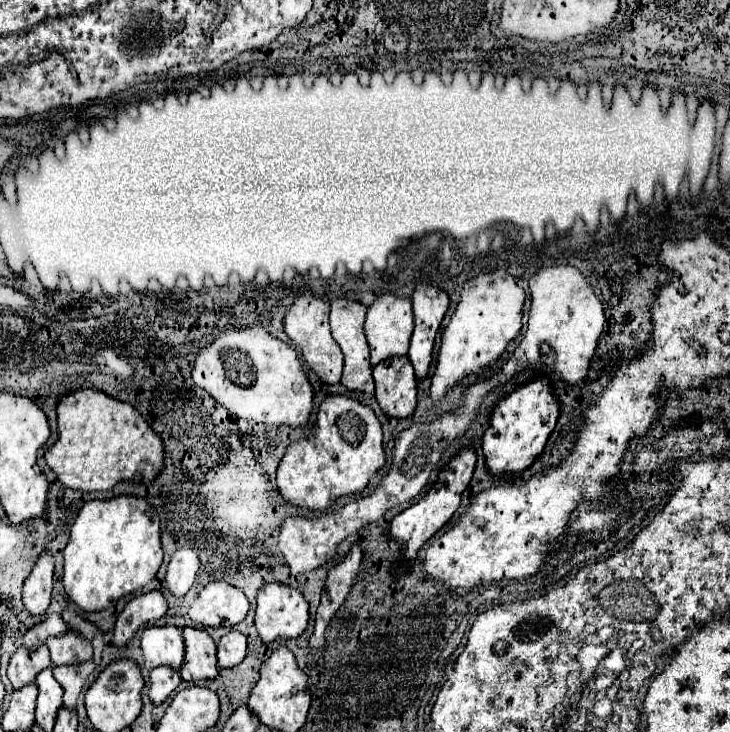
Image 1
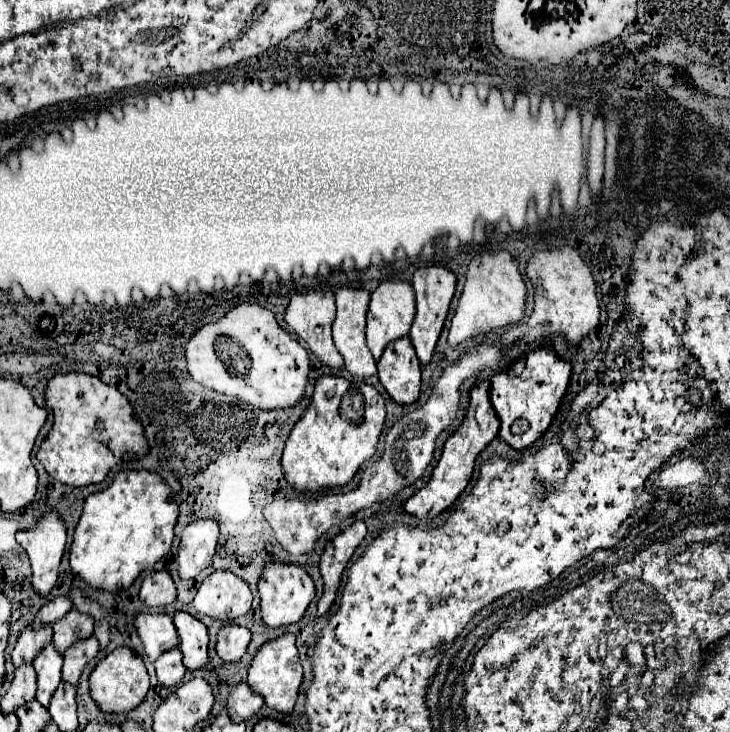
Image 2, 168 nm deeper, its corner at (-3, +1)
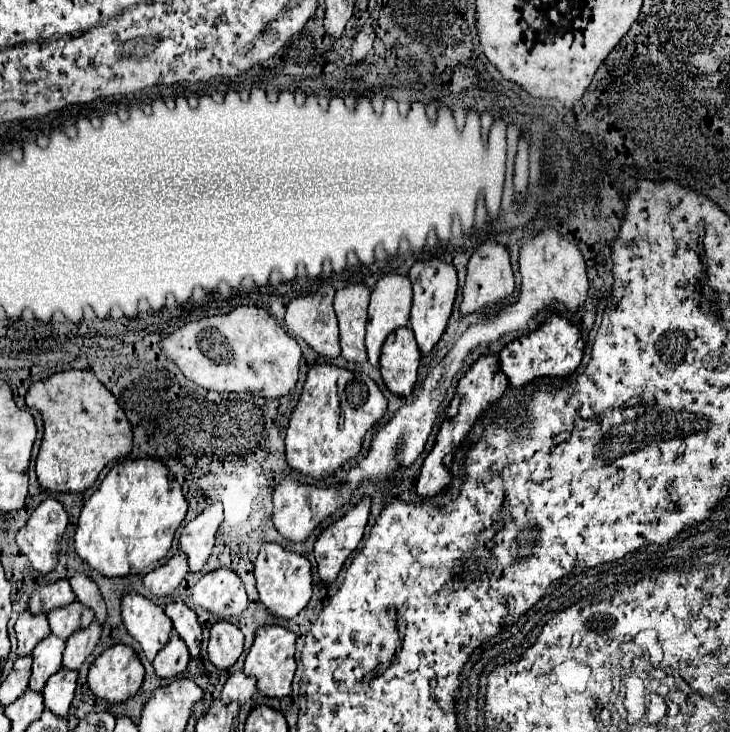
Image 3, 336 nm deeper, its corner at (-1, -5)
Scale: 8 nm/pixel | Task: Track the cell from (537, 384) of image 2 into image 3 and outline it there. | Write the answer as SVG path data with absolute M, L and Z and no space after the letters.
M551 317L531 335L509 343L499 353L499 365L505 377L509 379L509 385L513 389L519 389L527 383L533 383L537 377L559 377L559 379L569 377L579 367L581 357L583 357L583 339L579 329L563 317Z

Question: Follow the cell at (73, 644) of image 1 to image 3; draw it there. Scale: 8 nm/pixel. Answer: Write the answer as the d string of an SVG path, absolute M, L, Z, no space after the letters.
M73 601L67 607L51 611L47 615L47 619L49 619L53 635L57 635L61 639L69 639L69 635L73 635L75 631L89 627L89 623L95 619L95 615L89 607L83 607L81 603Z

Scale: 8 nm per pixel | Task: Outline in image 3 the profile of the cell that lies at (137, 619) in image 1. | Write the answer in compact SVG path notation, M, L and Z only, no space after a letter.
M179 553L179 555L171 557L169 563L165 563L163 567L149 571L143 577L143 585L155 597L169 597L179 587L185 573L187 573L187 557L183 553Z

